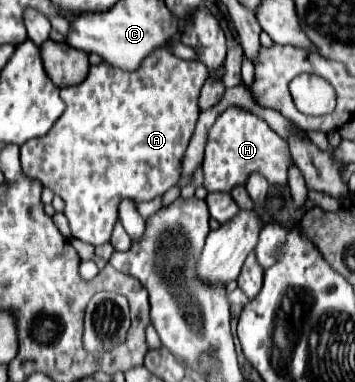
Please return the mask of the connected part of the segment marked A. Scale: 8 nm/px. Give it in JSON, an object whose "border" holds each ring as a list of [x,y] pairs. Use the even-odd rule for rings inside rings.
{"border":[[[155,50],[145,58],[137,72],[125,72],[101,62],[89,68],[89,74],[81,84],[61,90],[61,98],[67,104],[63,116],[47,136],[21,146],[21,168],[27,178],[39,180],[45,188],[51,188],[53,194],[63,198],[73,238],[93,246],[109,242],[117,222],[117,208],[123,198],[135,202],[153,200],[179,180],[181,158],[199,118],[197,100],[207,74],[207,66],[199,60],[181,60],[167,50]]]}

